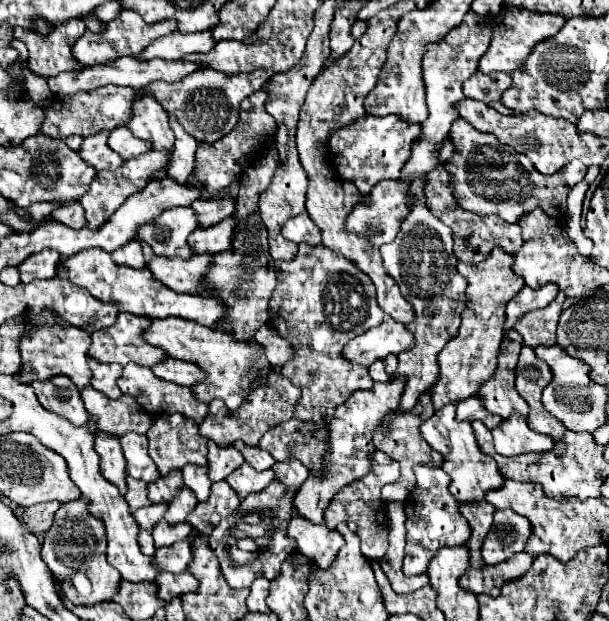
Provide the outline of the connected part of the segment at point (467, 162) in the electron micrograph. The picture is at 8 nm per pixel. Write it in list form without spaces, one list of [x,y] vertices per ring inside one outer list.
[[[457,119],[449,135],[455,143],[455,155],[461,155],[461,165],[455,165],[455,161],[445,163],[445,169],[451,173],[455,181],[455,197],[459,199],[459,205],[463,205],[463,209],[473,213],[499,215],[507,223],[519,223],[523,215],[531,213],[537,207],[541,207],[547,215],[563,217],[567,211],[569,191],[587,173],[587,165],[583,165],[581,161],[571,161],[561,171],[545,177],[533,167],[533,163],[525,155],[511,151],[511,147],[507,145],[495,143],[475,147],[475,141],[479,137],[493,137],[493,135],[475,131],[475,127],[471,127],[465,119]]]

